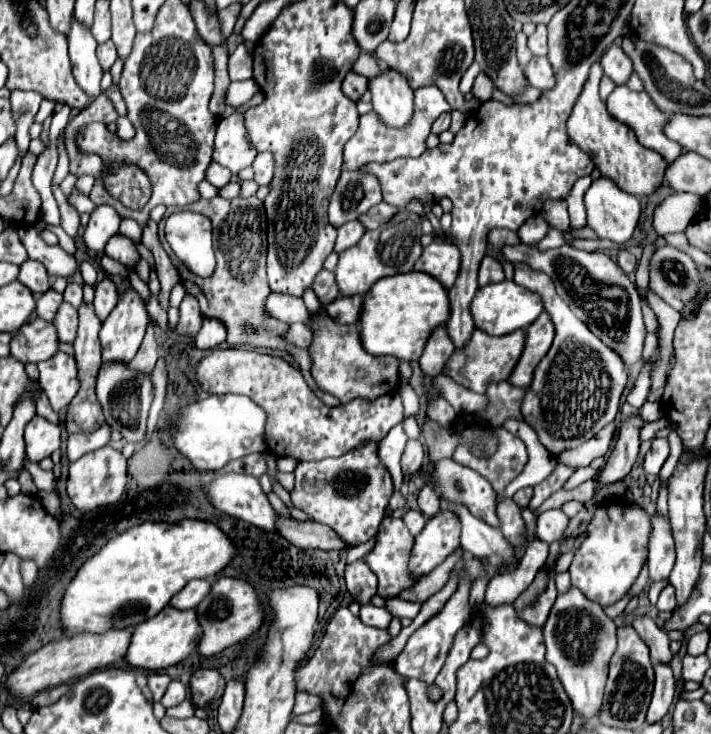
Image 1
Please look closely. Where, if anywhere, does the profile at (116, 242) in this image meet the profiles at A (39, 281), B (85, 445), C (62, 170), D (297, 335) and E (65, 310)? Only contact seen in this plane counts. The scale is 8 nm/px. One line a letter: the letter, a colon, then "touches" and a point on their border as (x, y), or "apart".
A: apart
B: apart
C: apart
D: apart
E: apart

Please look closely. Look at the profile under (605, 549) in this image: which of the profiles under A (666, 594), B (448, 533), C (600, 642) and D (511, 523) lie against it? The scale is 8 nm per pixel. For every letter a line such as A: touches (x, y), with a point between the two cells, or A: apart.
A: apart
B: apart
C: touches (586, 596)
D: apart

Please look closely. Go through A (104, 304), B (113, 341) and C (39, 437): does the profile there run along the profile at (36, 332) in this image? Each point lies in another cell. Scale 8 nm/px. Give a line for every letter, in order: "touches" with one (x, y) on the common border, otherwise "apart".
A: apart
B: apart
C: apart

